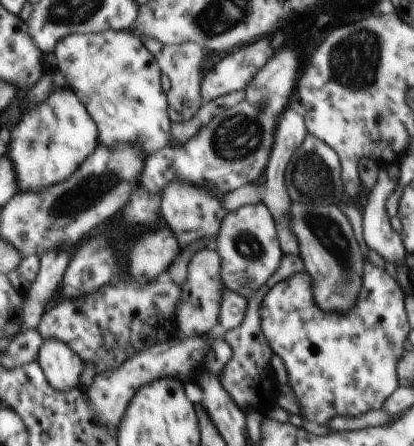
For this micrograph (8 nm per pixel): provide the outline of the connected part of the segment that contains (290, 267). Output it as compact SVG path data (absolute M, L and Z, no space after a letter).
M284 255L281 259L281 265L279 269L269 277L269 281L257 289L257 293L247 300L247 315L243 319L243 323L235 329L226 331L223 335L223 339L230 345L232 349L232 356L229 359L229 363L225 365L223 373L220 375L219 381L223 385L223 389L227 391L227 395L231 395L231 399L235 401L235 405L241 409L243 413L248 410L260 410L265 413L266 410L273 408L277 405L277 382L268 382L264 378L272 372L271 368L271 355L273 355L272 349L269 347L265 337L263 337L263 331L261 331L261 317L259 310L263 305L263 299L265 299L265 293L269 289L273 289L273 285L277 285L279 281L299 273L305 269L304 263L298 255Z

